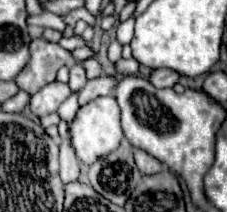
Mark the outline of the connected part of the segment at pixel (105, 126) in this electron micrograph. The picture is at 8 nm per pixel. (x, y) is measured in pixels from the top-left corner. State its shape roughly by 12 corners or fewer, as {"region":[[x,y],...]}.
{"region":[[114,96],[82,106],[70,124],[84,164],[114,152],[122,140]]}

